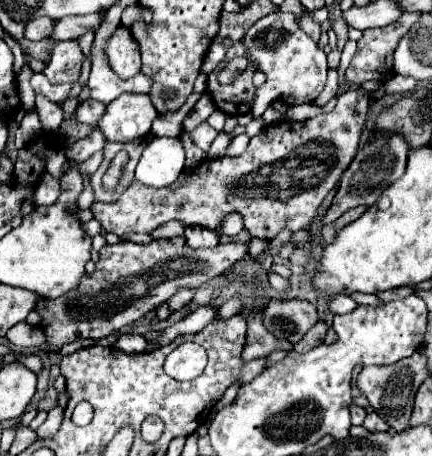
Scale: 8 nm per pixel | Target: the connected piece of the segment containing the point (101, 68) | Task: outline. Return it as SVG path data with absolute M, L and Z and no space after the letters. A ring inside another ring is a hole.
M108 16L108 20L104 22L104 28L100 28L100 32L96 32L94 42L92 42L92 70L90 70L88 88L90 88L90 98L100 100L104 104L112 102L114 98L118 98L124 92L150 92L150 88L154 84L152 78L144 76L144 74L136 76L136 80L124 82L110 68L104 48L108 44L108 38L116 30L118 22L120 22L118 16Z

